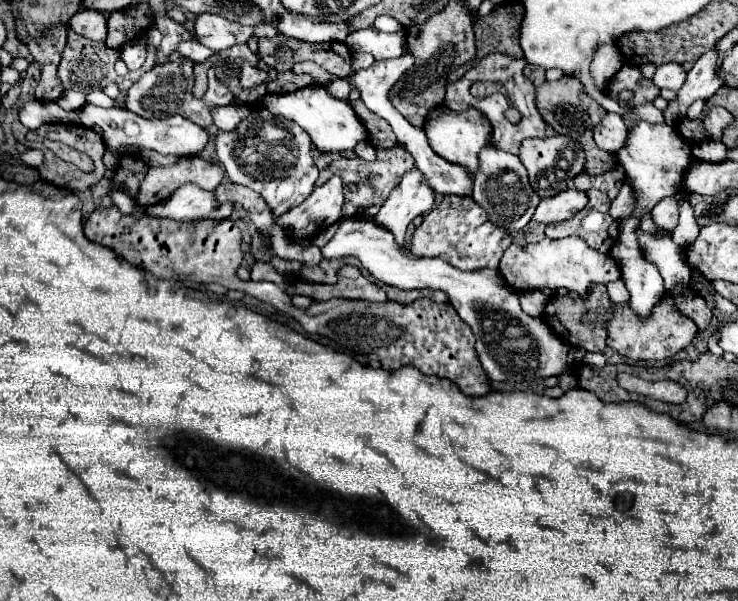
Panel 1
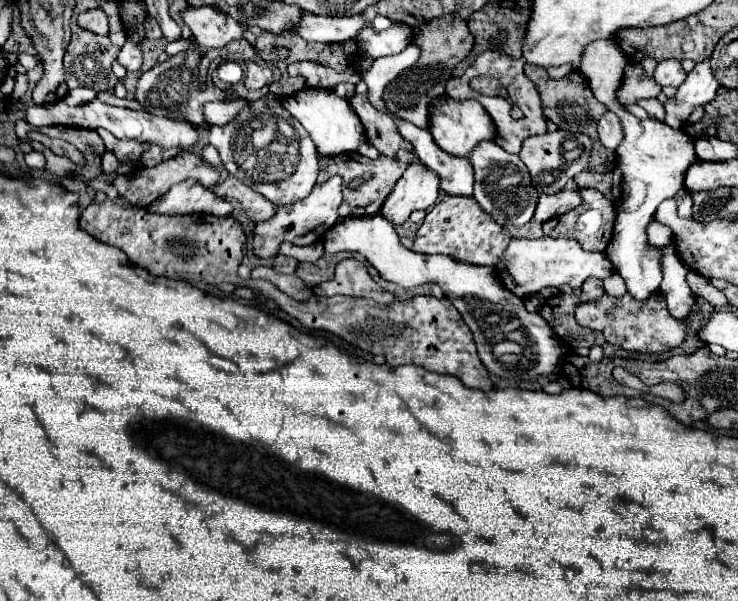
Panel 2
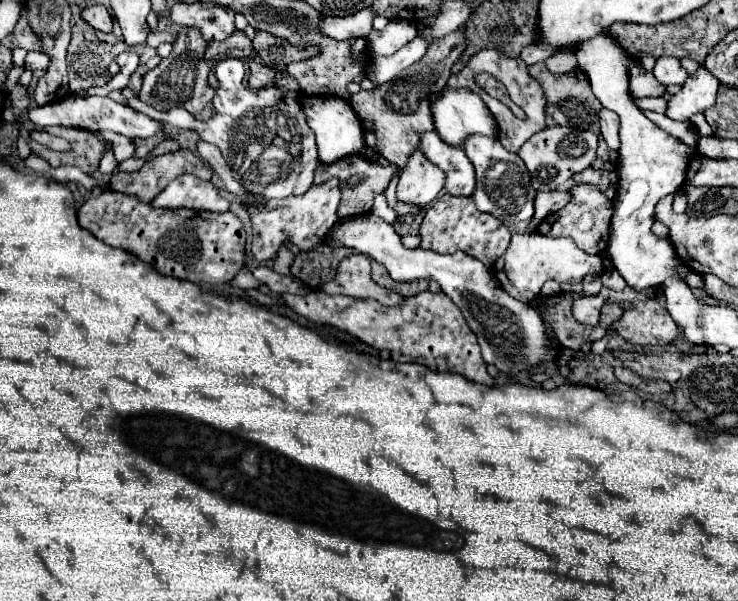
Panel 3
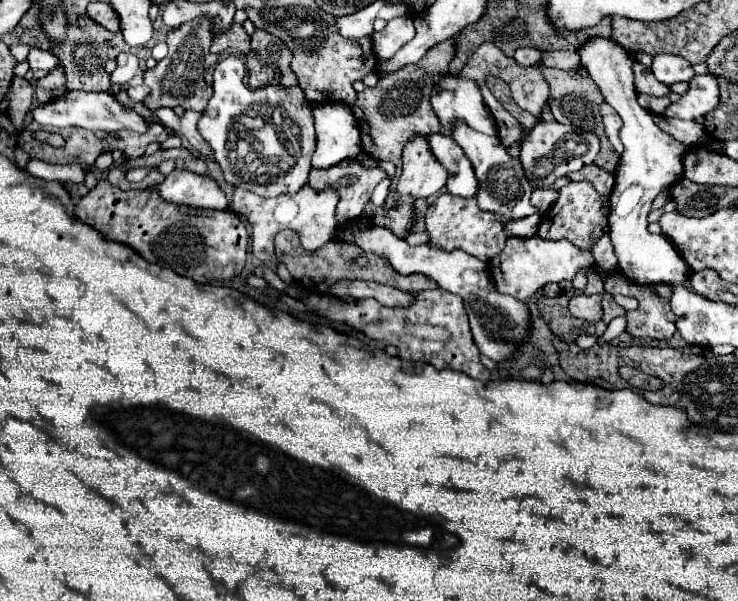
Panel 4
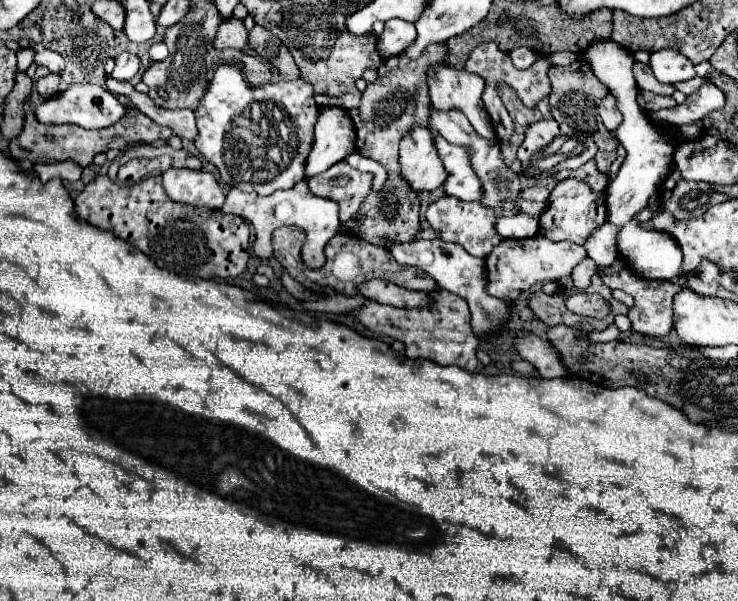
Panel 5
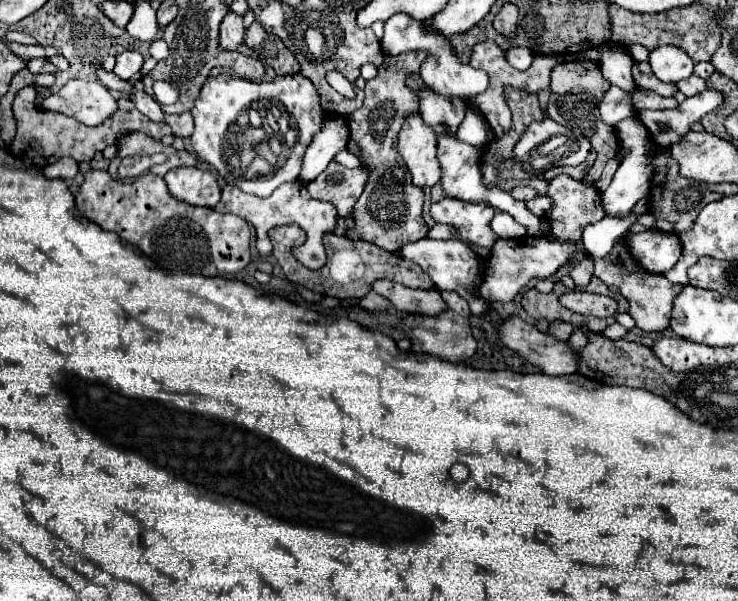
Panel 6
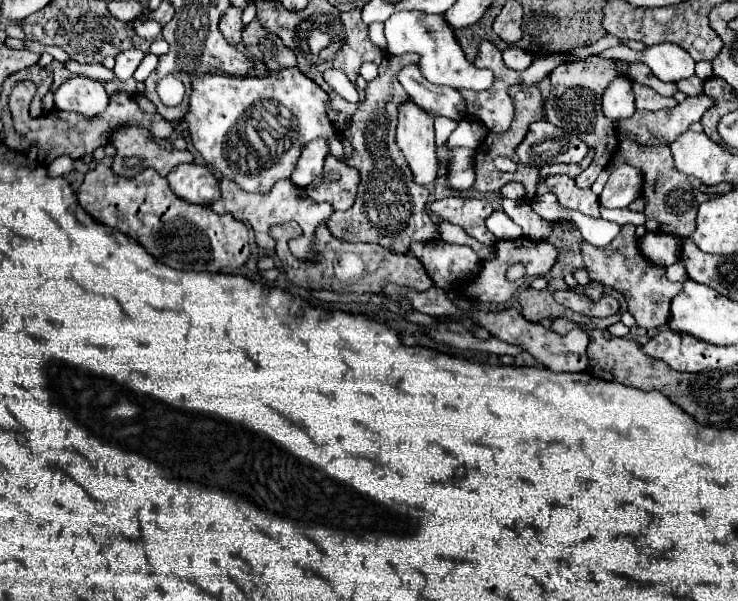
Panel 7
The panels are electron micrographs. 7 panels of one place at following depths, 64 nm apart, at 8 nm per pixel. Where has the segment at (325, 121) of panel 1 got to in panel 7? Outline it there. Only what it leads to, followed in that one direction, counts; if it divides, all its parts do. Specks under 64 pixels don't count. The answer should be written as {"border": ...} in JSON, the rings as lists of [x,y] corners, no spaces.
{"border":[[[316,138],[312,142],[308,142],[302,150],[302,156],[298,160],[298,166],[296,166],[296,172],[292,174],[292,180],[294,184],[300,184],[300,186],[308,186],[316,174],[322,172],[322,166],[324,166],[324,158],[330,154],[330,148],[328,148],[328,142],[324,138]]]}

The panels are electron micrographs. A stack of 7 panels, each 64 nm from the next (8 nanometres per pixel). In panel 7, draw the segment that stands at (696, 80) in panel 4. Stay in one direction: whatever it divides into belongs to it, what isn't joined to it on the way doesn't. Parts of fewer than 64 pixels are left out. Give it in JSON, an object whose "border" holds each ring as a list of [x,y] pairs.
{"border":[[[698,94],[688,96],[672,110],[636,110],[628,120],[620,120],[620,130],[632,134],[632,138],[644,146],[670,144],[684,134],[692,122],[698,122],[712,104],[712,96]]]}

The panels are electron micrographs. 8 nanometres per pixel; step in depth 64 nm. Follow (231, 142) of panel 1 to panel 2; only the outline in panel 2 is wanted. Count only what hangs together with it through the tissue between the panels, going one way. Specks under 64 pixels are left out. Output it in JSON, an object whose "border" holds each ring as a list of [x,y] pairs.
{"border":[[[266,94],[264,98],[260,98],[256,102],[248,102],[244,112],[240,112],[238,118],[234,122],[230,122],[228,126],[222,126],[222,128],[210,126],[210,144],[218,150],[220,160],[224,164],[224,168],[228,170],[228,174],[238,178],[252,190],[260,192],[274,206],[286,206],[286,204],[304,200],[316,184],[316,178],[318,178],[316,146],[314,146],[310,134],[304,130],[304,126],[298,120],[294,120],[292,116],[288,116],[288,112],[284,112],[280,96]]]}

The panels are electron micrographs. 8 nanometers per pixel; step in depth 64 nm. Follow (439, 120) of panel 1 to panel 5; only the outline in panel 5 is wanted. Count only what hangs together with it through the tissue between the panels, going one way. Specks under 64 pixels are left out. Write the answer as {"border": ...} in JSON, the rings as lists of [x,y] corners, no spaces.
{"border":[[[444,64],[444,68],[430,72],[428,78],[430,98],[436,110],[460,110],[478,134],[496,138],[490,116],[480,98],[484,92],[484,80],[480,80],[480,76]]]}

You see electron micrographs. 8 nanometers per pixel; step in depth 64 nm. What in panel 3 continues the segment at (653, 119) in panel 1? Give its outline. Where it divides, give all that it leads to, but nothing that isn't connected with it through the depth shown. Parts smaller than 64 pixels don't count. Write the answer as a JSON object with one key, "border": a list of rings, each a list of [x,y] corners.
{"border":[[[640,98],[640,100],[636,100],[636,106],[644,108],[644,110],[658,112],[658,114],[666,112],[666,100],[664,98]]]}

